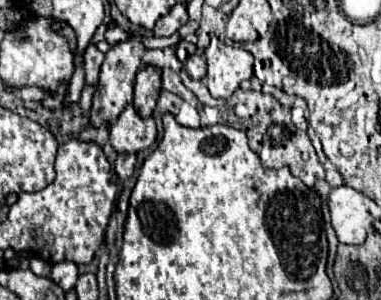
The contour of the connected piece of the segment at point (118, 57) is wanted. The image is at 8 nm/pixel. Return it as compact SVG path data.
M131 35L127 41L113 45L105 53L97 91L93 95L93 103L91 103L91 111L89 111L89 121L93 127L103 127L103 125L113 123L123 113L123 109L133 101L133 81L135 81L135 73L141 65L143 53L145 53L145 47L137 35Z

